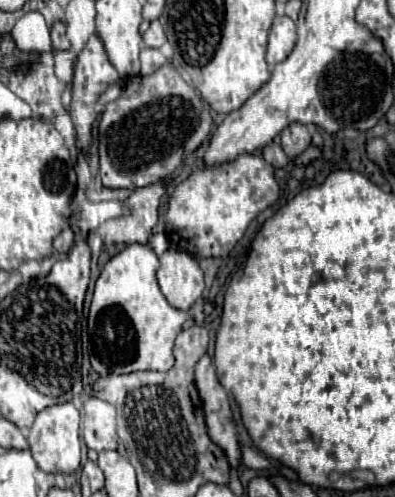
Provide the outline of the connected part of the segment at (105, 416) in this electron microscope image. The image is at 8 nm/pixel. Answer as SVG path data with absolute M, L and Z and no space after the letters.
M89 398L83 406L83 440L97 452L117 448L117 422L113 404Z

